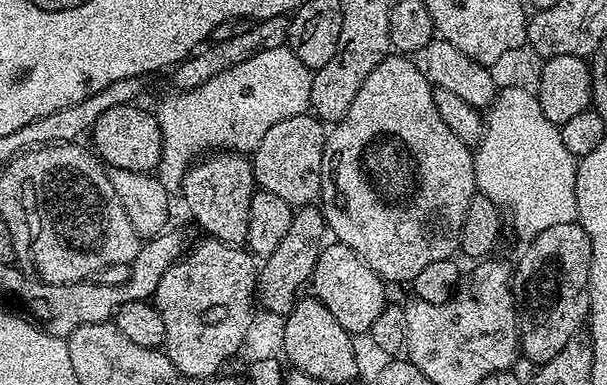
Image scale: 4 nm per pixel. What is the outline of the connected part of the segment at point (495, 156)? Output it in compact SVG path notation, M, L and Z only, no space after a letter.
M505 87L498 90L487 111L485 135L473 151L473 164L478 192L495 201L522 241L539 237L543 227L576 220L578 160L567 153L560 126L547 121L534 92Z

